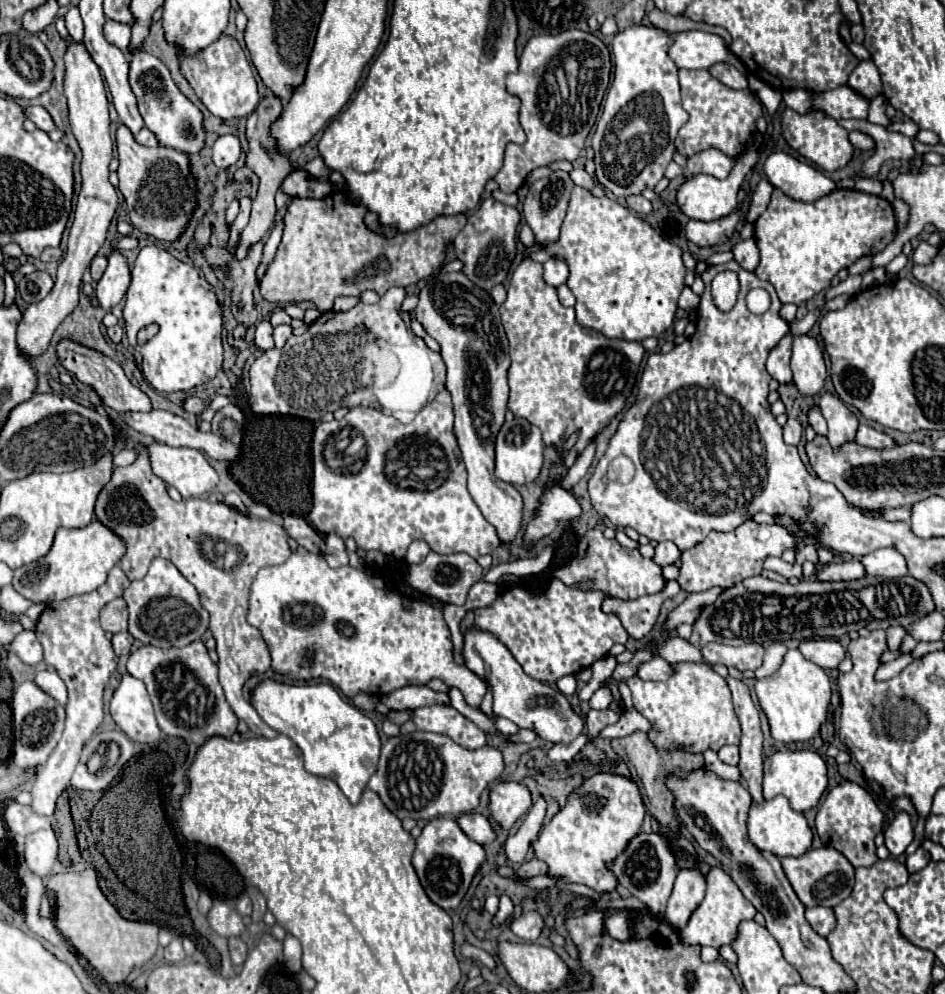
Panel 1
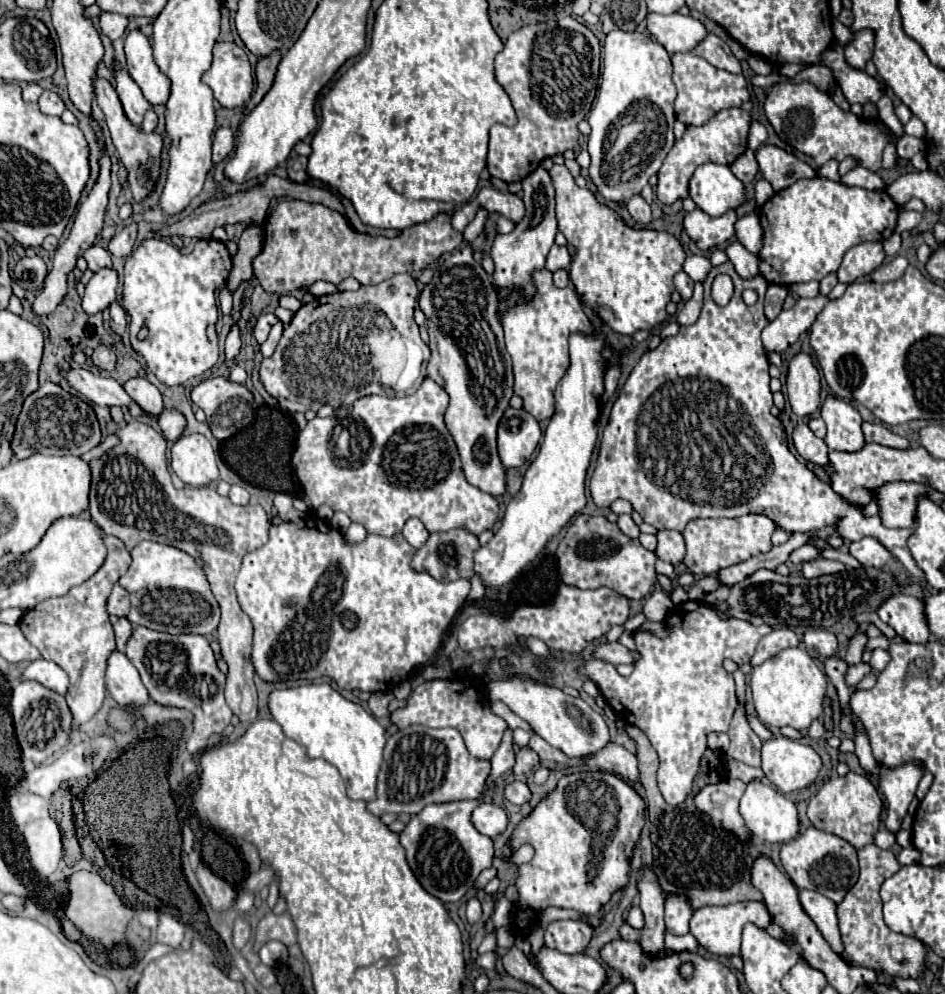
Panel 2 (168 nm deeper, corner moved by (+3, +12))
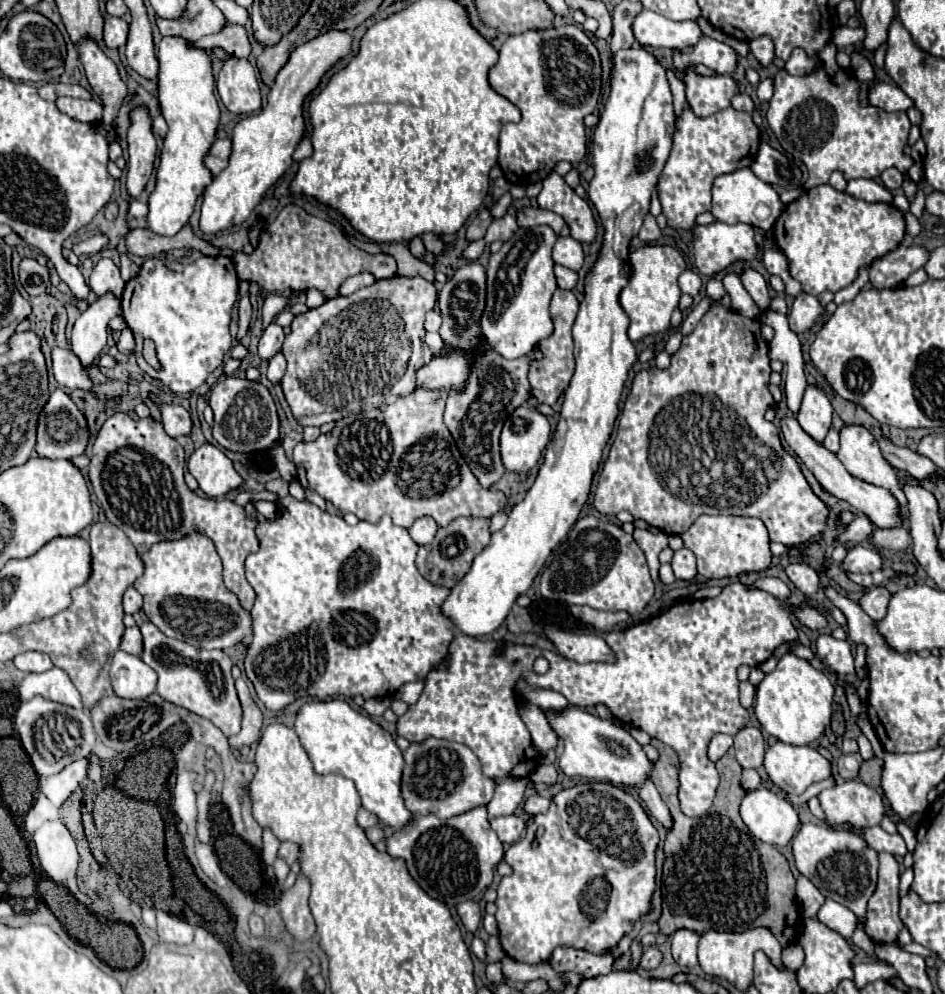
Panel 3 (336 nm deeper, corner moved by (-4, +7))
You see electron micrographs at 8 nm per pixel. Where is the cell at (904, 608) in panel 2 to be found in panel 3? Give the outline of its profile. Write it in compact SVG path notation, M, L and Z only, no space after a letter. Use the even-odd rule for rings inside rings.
M872 586L868 588L862 598L858 600L858 604L862 606L862 610L872 618L872 620L880 620L884 618L886 610L888 610L888 602L890 602L890 592L884 586Z

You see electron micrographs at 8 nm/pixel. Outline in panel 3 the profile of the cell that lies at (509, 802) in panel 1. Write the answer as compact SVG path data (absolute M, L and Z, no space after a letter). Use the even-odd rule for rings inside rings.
M530 796L528 800L526 800L526 804L524 804L524 810L528 812L528 814L532 814L532 816L536 816L536 814L544 814L544 812L548 812L548 806L550 806L550 800L548 798L544 798L544 796Z

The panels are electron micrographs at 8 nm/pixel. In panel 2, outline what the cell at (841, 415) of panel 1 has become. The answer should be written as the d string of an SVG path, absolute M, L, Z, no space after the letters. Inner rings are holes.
M829 395L821 405L821 417L827 423L825 443L829 445L829 449L859 451L865 445L865 439L861 433L863 419L853 405Z

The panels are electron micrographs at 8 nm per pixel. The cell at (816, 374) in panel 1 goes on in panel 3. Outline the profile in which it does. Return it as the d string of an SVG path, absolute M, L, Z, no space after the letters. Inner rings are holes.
M808 386L804 392L804 400L798 412L798 422L802 430L812 436L816 442L824 442L830 424L832 424L832 406L822 390L816 386Z

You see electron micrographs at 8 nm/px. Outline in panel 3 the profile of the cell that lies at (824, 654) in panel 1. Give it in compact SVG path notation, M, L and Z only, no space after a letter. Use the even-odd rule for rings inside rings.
M822 634L816 640L816 654L838 676L854 674L854 656L846 640L836 640L830 634Z

